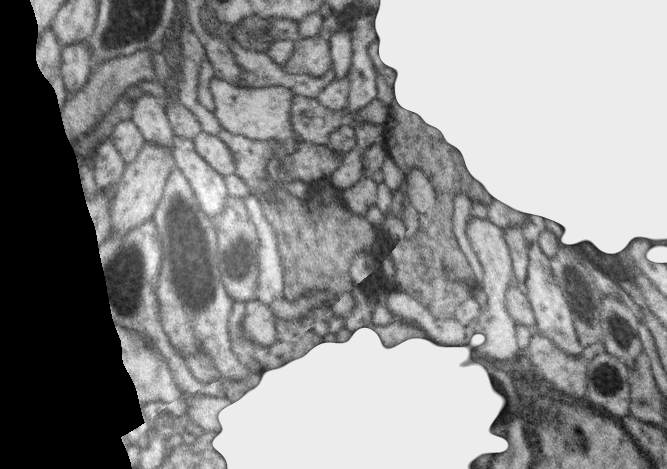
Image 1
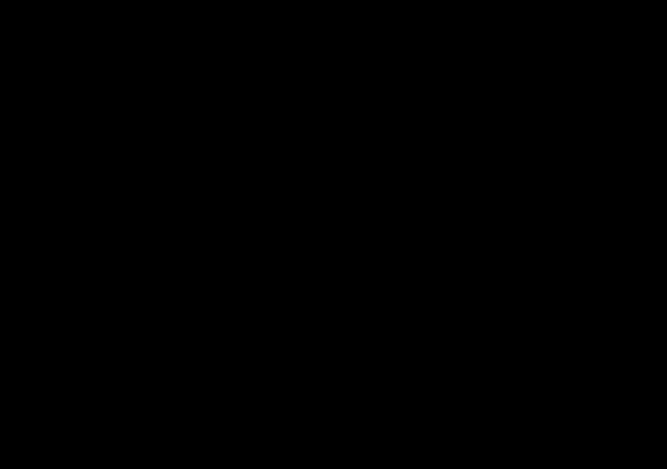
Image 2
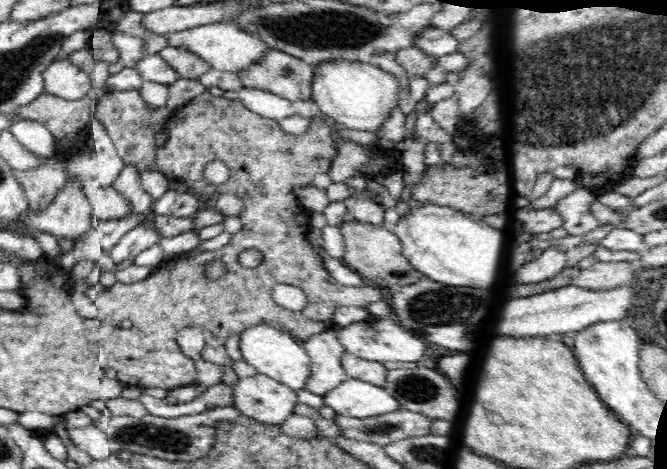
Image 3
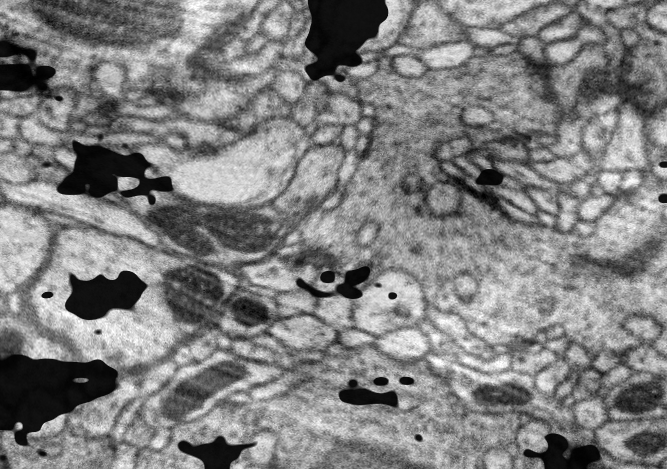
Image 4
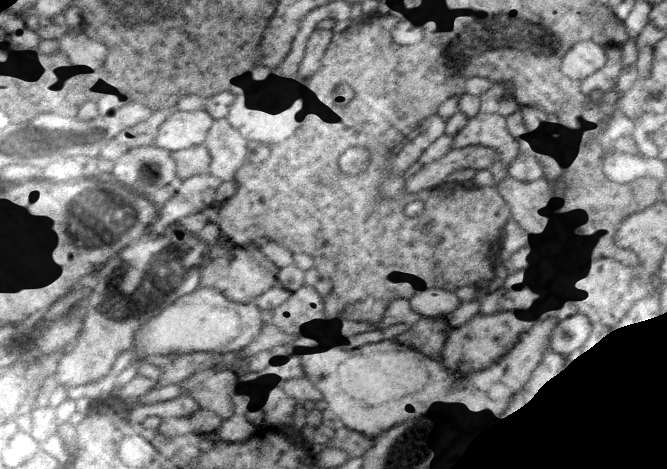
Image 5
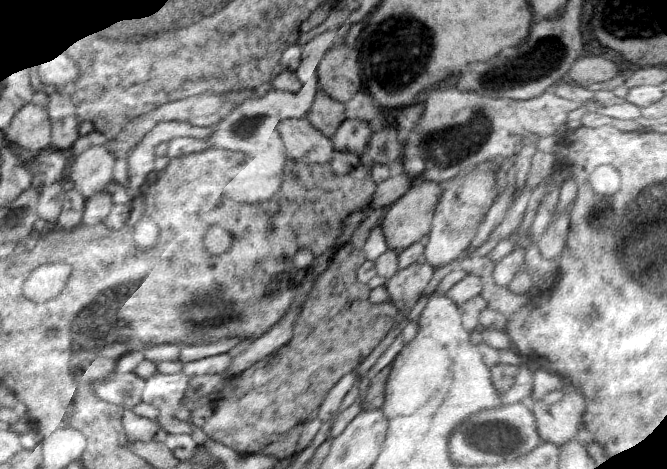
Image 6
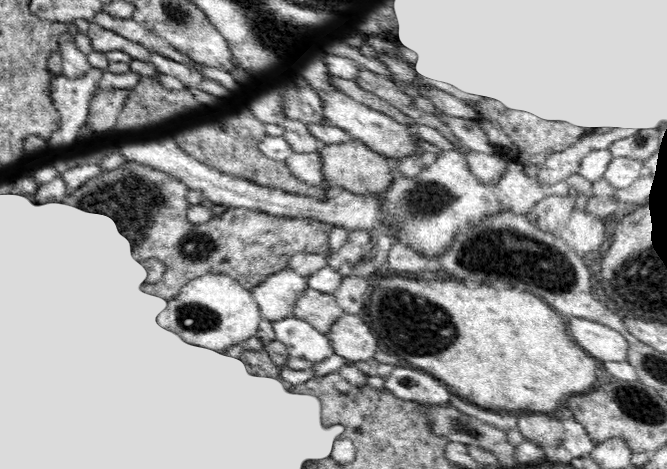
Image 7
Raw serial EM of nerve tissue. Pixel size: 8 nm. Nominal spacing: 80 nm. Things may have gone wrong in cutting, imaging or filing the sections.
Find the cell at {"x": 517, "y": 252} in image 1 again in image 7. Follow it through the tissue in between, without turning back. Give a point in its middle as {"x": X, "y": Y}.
{"x": 275, "y": 297}

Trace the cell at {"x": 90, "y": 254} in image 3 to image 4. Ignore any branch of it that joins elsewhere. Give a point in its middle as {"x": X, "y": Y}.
{"x": 561, "y": 169}

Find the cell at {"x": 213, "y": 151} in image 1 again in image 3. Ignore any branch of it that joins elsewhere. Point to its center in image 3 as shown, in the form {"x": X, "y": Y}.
{"x": 189, "y": 66}

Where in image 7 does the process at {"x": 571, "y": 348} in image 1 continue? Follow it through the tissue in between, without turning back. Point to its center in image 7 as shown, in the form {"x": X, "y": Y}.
{"x": 299, "y": 339}

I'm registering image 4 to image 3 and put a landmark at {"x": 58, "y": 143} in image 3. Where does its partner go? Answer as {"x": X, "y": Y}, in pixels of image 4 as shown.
{"x": 660, "y": 84}

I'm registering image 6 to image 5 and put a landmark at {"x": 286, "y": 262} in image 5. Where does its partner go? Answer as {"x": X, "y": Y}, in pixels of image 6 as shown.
{"x": 375, "y": 256}

